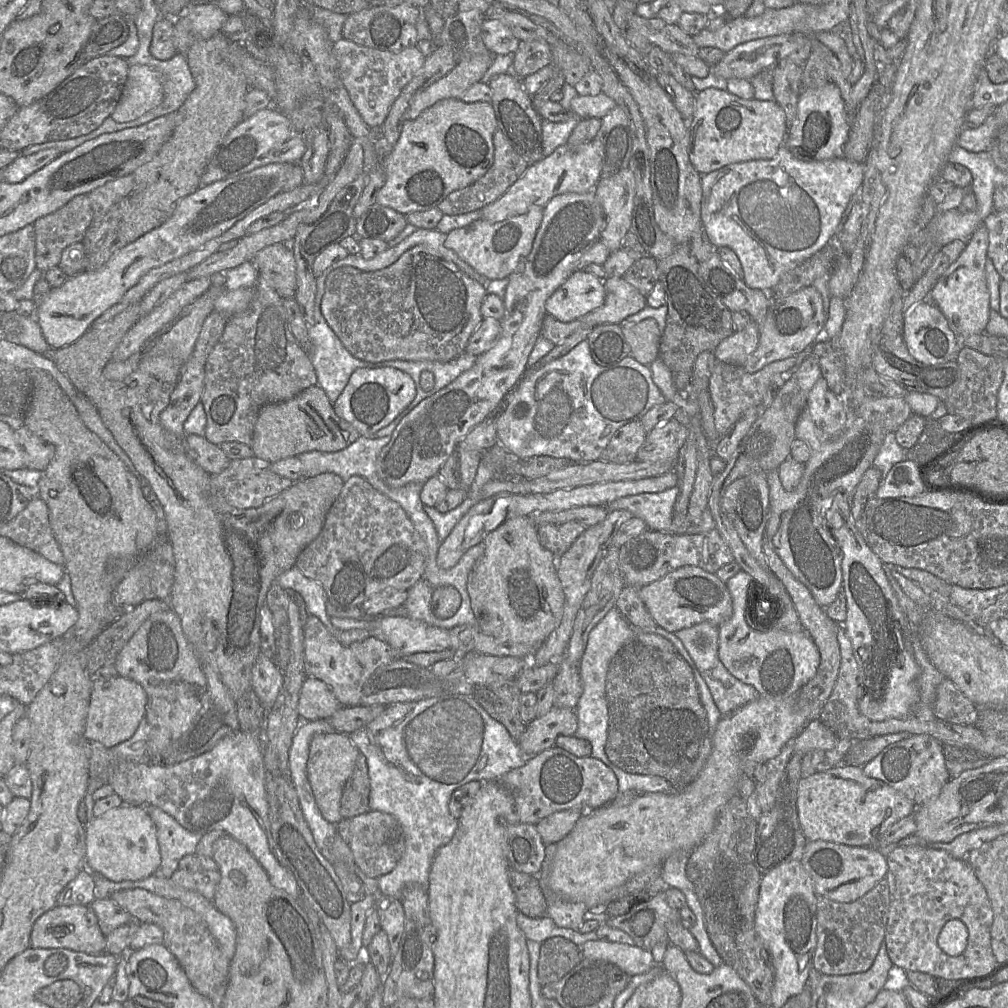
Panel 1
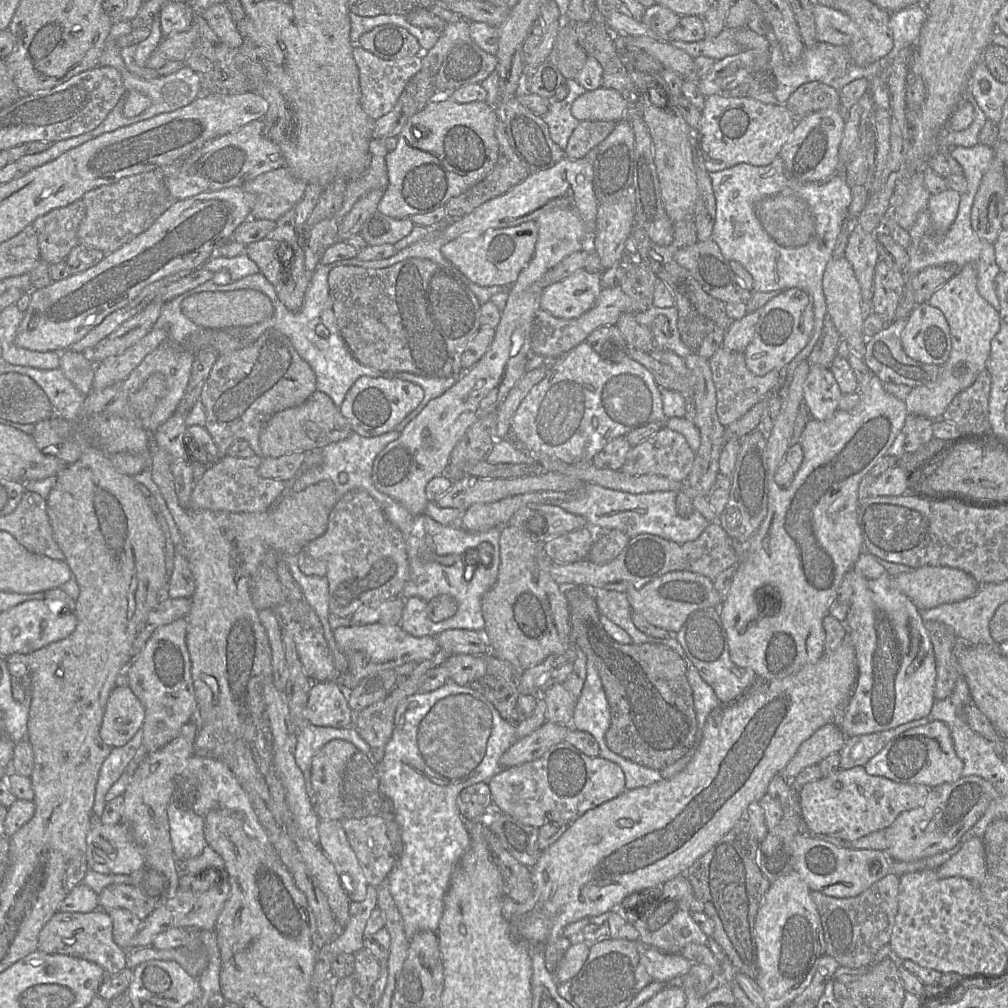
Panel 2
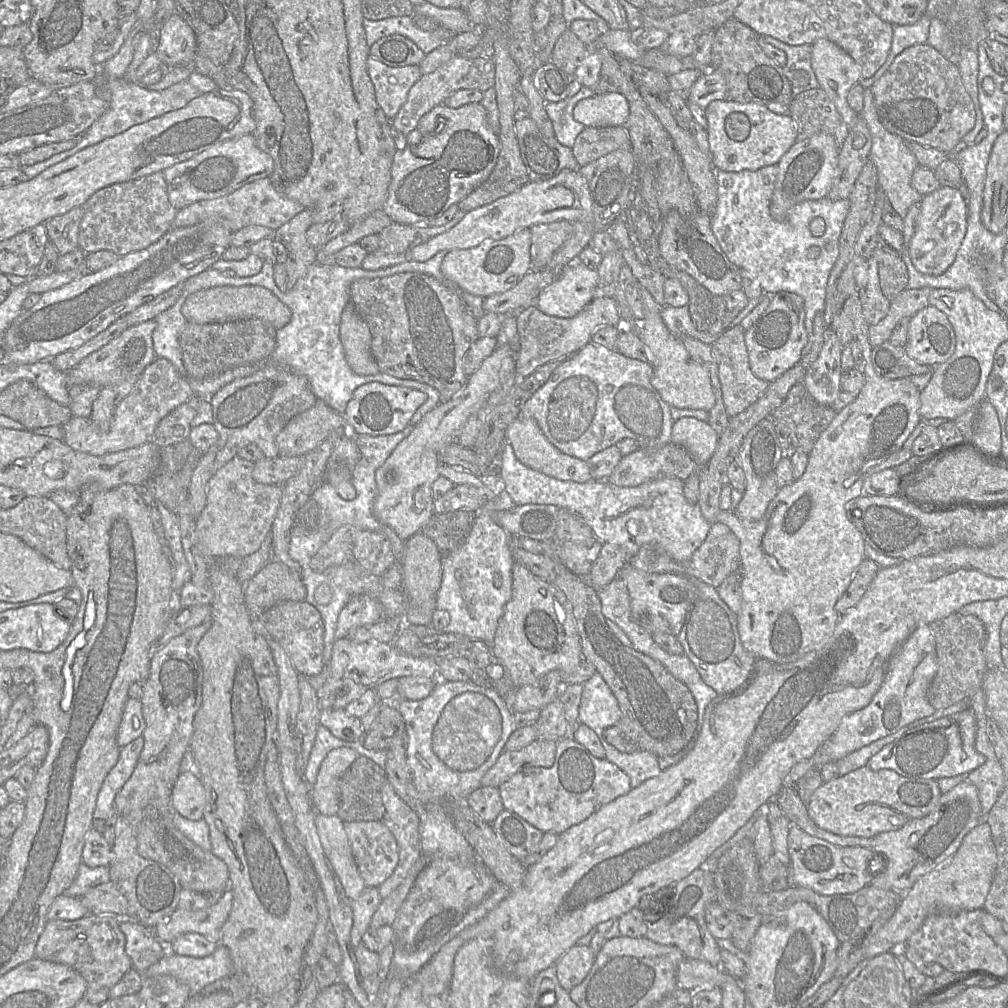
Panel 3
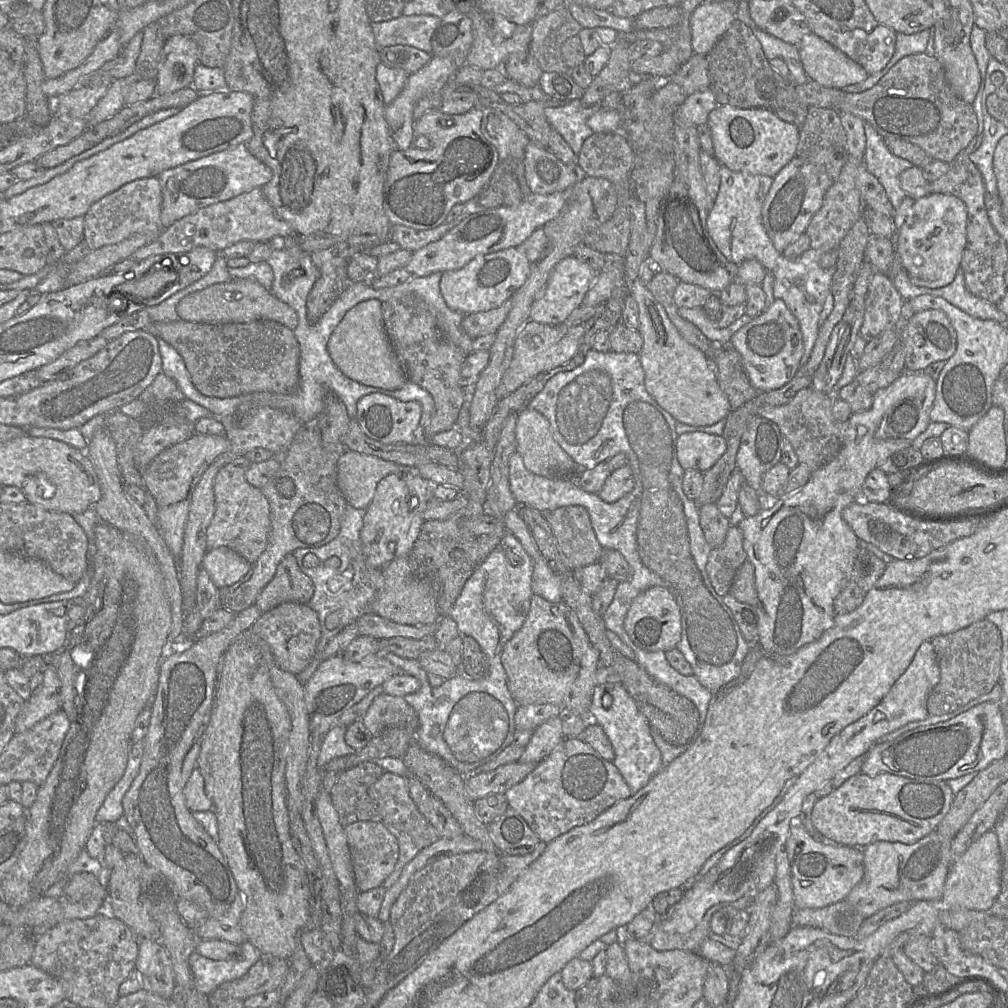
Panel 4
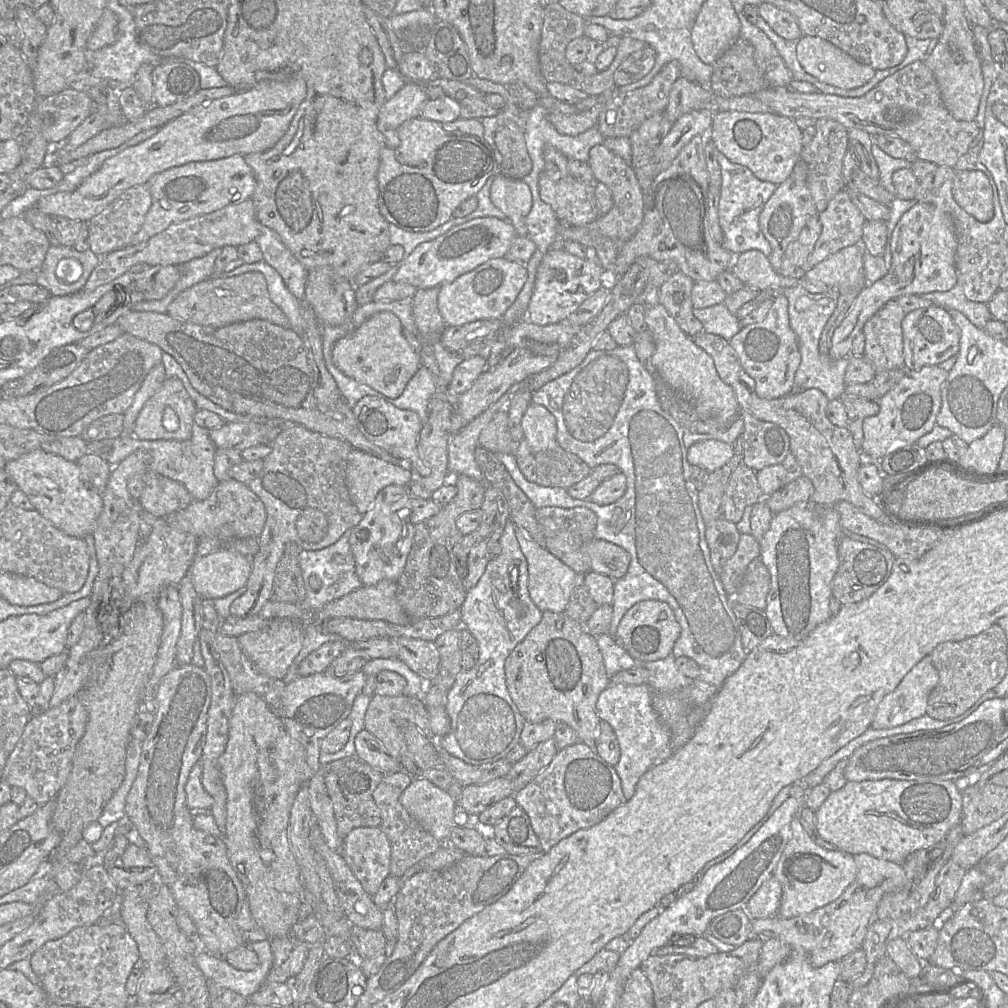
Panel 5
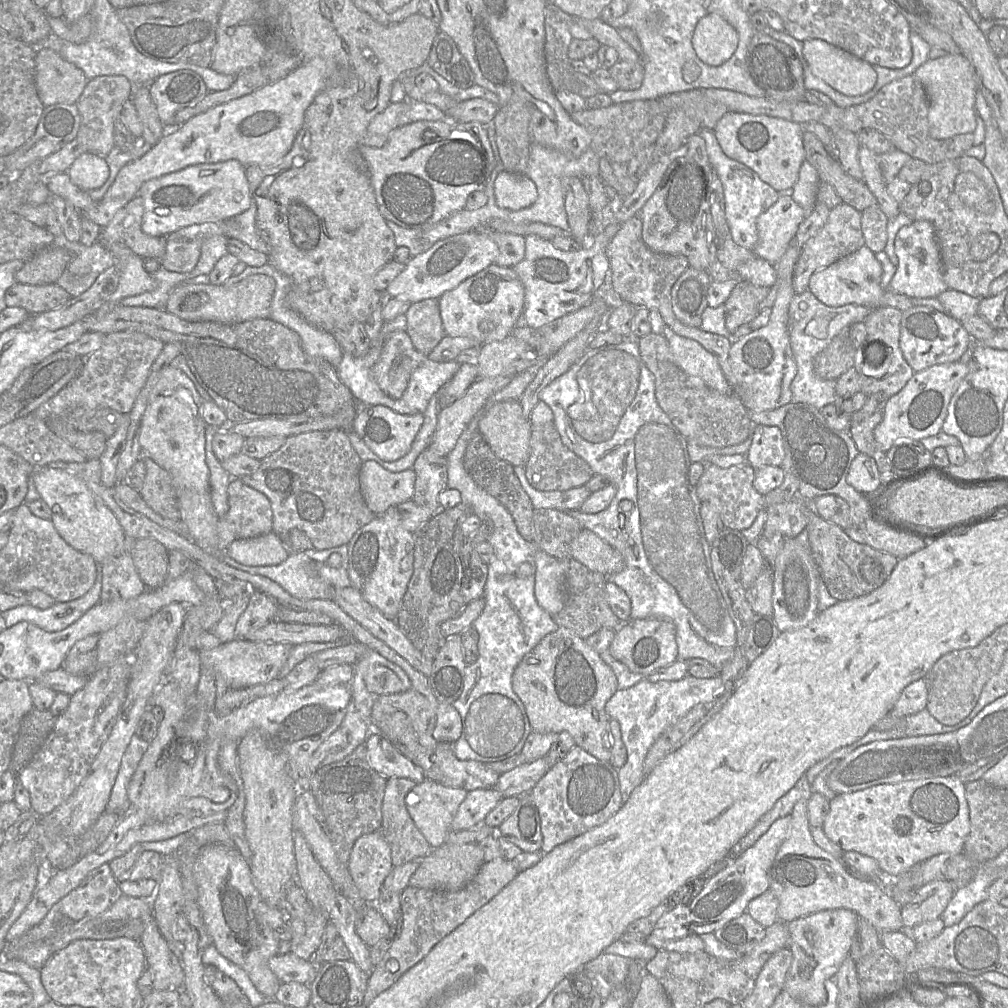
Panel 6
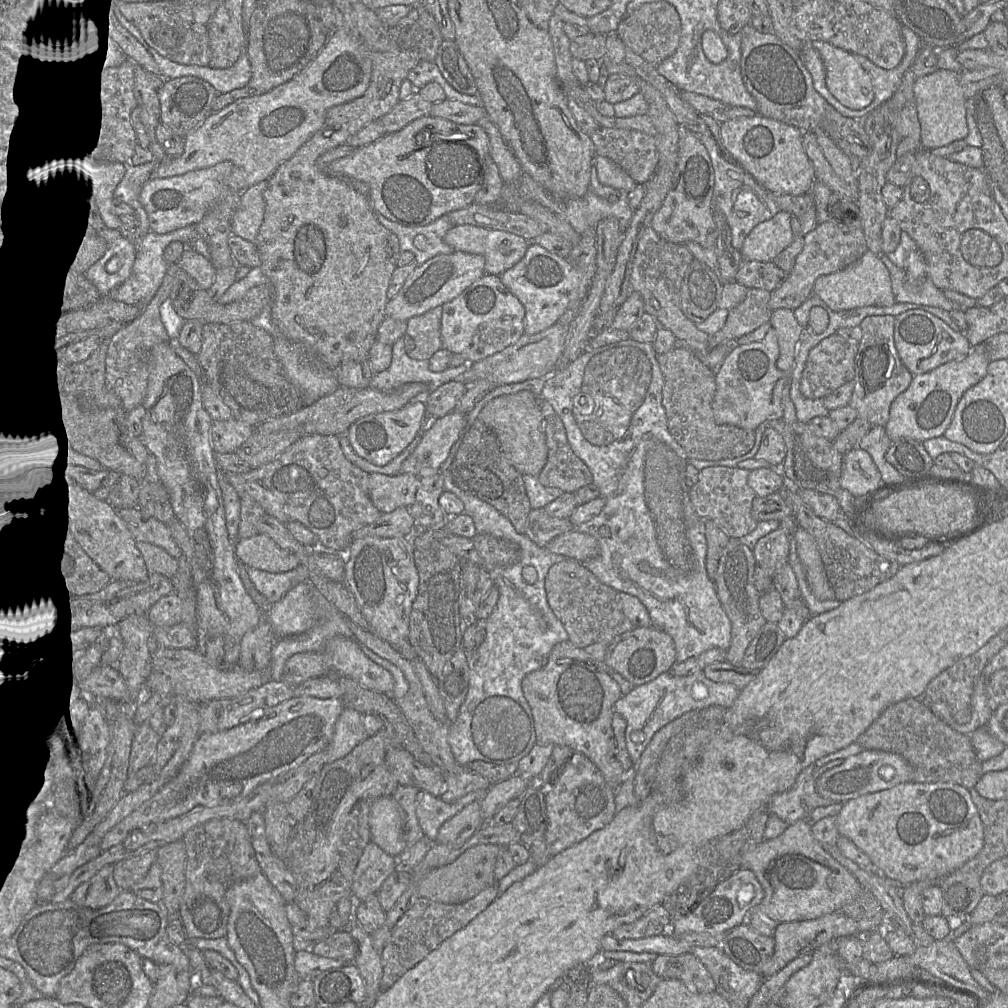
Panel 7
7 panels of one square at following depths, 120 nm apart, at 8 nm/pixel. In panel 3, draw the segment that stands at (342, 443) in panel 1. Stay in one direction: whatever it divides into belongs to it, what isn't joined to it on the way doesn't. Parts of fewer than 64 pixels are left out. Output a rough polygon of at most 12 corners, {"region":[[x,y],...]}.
{"region":[[317,399],[276,437],[279,457],[303,456],[343,414]]}

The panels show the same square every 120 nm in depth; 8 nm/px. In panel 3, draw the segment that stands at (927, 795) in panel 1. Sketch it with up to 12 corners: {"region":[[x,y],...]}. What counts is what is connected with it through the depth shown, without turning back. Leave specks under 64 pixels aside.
{"region":[[968,709],[907,731],[872,771],[968,774],[986,760]]}

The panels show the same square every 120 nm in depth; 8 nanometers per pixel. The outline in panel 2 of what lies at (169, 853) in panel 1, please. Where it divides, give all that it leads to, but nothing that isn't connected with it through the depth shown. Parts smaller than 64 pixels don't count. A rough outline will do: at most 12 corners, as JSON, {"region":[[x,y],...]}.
{"region":[[173,800],[167,806],[177,861],[198,857],[204,817]]}

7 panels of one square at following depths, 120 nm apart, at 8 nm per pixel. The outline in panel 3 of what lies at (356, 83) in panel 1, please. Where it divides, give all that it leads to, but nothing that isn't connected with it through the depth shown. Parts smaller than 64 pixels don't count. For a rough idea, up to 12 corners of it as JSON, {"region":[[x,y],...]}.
{"region":[[369,55],[376,101],[391,120],[422,76],[419,65],[391,67]]}

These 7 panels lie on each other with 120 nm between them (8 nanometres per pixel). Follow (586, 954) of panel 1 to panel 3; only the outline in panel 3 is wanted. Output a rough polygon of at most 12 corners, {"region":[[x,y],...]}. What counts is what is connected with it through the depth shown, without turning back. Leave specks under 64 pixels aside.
{"region":[[685,958],[677,987],[721,989],[730,974],[702,960]]}

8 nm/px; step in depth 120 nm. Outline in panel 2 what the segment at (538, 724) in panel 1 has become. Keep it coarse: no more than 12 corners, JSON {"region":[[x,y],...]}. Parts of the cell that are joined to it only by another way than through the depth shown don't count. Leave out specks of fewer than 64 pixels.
{"region":[[545,722],[501,756],[510,768],[563,742],[571,725]]}

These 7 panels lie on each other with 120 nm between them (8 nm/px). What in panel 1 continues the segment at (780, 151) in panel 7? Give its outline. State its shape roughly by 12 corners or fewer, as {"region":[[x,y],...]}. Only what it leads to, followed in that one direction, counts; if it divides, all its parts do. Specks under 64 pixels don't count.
{"region":[[696,92],[691,163],[702,175],[771,159],[787,139],[774,100]]}

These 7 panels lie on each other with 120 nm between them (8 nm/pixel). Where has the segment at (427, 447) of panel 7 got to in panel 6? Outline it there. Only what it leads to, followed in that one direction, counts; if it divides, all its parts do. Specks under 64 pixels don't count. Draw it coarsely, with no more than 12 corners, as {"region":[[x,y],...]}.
{"region":[[477,378],[440,410],[428,447],[447,457],[471,419],[512,378]]}

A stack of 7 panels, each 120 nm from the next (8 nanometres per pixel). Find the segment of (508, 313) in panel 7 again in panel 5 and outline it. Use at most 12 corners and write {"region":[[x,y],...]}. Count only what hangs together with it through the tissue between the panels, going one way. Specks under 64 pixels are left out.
{"region":[[490,259],[439,287],[446,326],[502,318],[525,264]]}

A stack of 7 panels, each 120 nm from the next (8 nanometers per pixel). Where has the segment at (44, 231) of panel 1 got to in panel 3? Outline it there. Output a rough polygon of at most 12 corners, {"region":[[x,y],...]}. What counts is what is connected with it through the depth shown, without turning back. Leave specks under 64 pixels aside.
{"region":[[83,207],[43,224],[59,255],[79,248]]}

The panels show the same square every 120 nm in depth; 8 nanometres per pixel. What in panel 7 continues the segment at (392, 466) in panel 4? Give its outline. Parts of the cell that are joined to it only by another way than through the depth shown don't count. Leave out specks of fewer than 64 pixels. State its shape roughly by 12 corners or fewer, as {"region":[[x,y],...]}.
{"region":[[369,475],[369,493],[382,513],[412,506],[420,478]]}

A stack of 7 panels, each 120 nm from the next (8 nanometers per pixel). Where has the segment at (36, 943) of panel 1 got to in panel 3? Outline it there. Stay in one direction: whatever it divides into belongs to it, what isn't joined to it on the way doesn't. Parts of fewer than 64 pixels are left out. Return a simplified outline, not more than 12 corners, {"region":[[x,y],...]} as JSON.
{"region":[[120,918],[48,921],[35,957],[76,970],[100,1006],[132,967]]}

